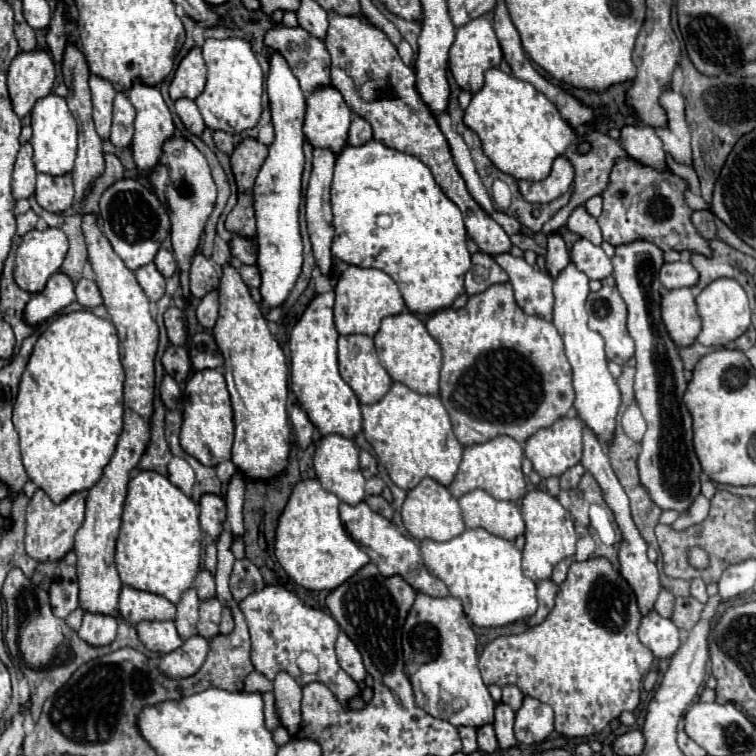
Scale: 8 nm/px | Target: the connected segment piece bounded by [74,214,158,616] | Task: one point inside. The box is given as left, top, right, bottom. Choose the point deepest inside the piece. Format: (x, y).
(100, 585)

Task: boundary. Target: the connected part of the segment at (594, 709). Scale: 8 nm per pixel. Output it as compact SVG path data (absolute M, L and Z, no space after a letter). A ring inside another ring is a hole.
M590 558L586 562L572 562L570 570L568 570L568 576L566 580L560 584L558 588L558 594L556 594L556 606L550 610L550 614L546 616L546 620L534 628L530 628L528 632L522 632L522 634L512 634L512 636L500 636L496 640L492 640L490 644L486 644L482 656L480 656L480 672L482 672L482 678L484 678L484 684L490 686L490 684L496 684L500 688L508 686L508 684L516 684L526 696L530 698L536 698L548 706L552 706L554 714L556 714L556 732L566 736L566 738L584 738L584 736L592 736L592 734L598 734L606 728L606 724L614 718L620 716L620 712L624 710L634 710L640 702L640 684L642 684L642 678L644 674L650 670L652 666L652 660L654 660L654 654L642 646L642 642L638 640L638 624L642 620L642 614L636 606L636 596L630 588L630 584L620 576L620 572L610 564L610 560L606 558Z

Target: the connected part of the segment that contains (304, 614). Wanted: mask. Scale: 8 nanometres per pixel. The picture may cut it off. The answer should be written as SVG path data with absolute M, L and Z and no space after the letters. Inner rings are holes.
M264 586L260 592L246 596L240 602L240 610L246 616L252 636L252 664L266 678L272 680L278 672L284 670L296 682L300 682L300 686L306 686L310 682L322 682L344 706L348 706L348 700L352 696L360 694L358 684L340 668L336 660L334 644L340 634L340 626L328 611L304 606L293 592L288 592L282 586Z

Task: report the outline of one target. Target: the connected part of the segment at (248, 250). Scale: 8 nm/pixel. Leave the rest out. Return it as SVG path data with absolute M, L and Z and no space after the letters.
M234 236L230 242L230 252L240 264L256 264L256 246L244 238L244 236Z

